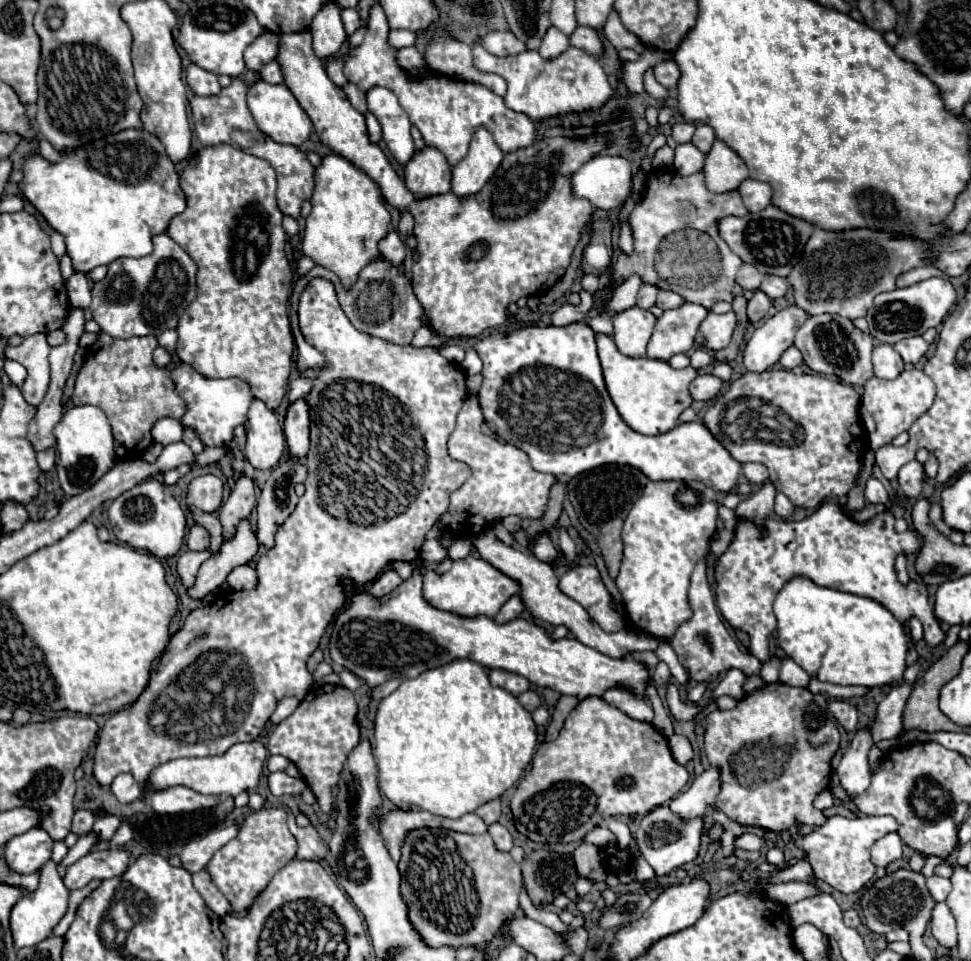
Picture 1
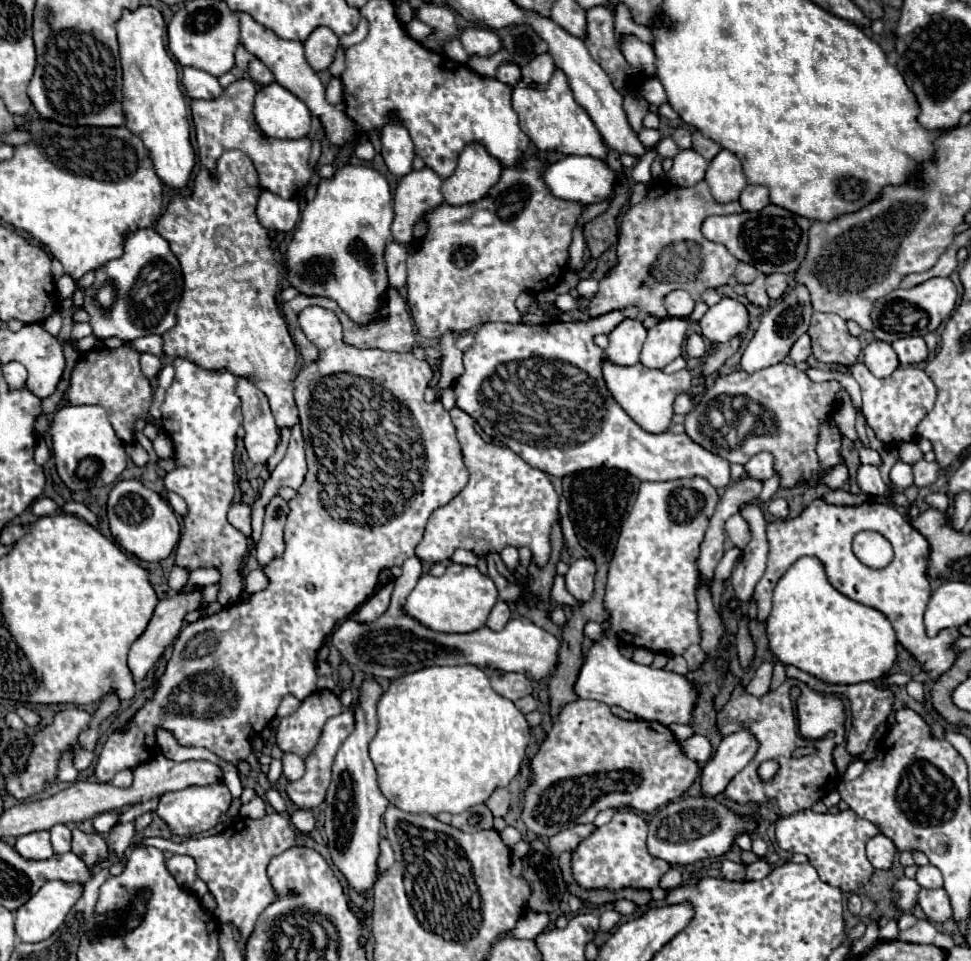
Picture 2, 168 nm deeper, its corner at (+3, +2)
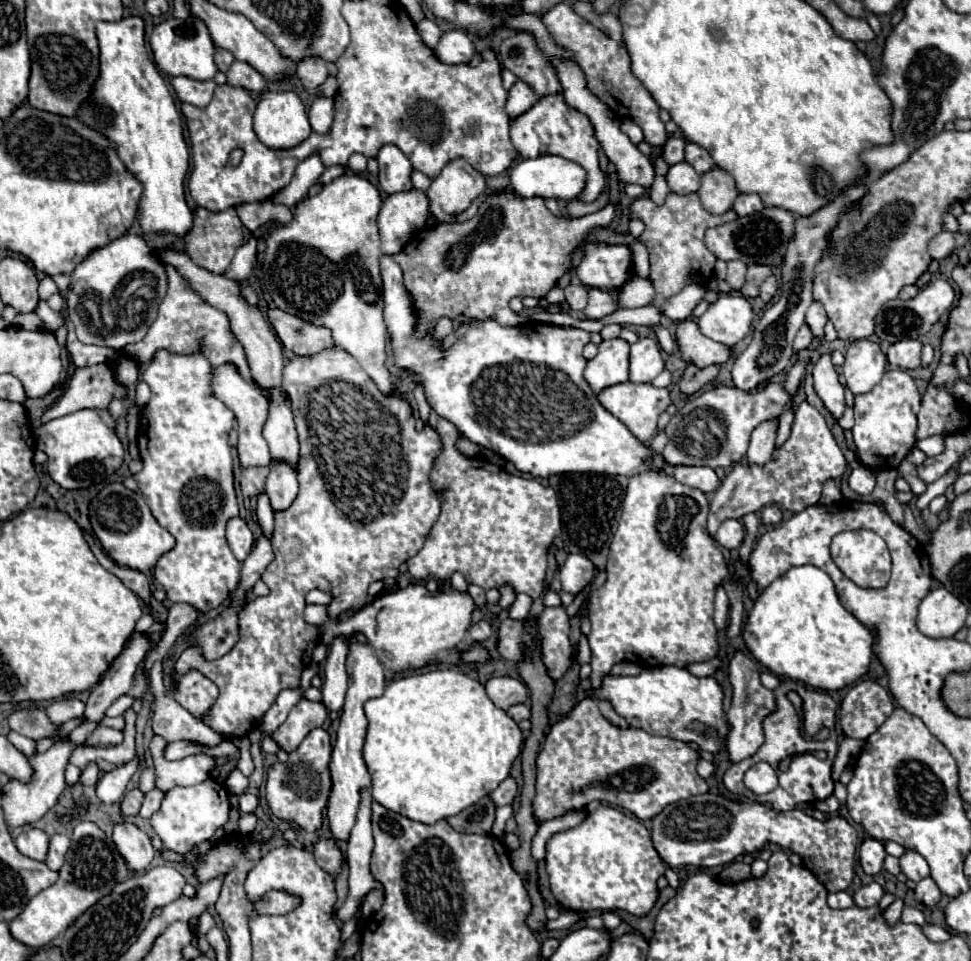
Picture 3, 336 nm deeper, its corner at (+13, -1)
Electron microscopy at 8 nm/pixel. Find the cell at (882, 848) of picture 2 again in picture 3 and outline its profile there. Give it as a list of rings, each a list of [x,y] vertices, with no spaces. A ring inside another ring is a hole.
[[[865,839],[859,847],[859,863],[867,875],[877,875],[883,869],[885,857],[885,847],[877,839]]]

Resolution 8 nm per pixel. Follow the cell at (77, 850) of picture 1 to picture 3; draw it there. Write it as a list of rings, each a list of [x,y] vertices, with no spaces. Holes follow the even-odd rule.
[[[139,787],[131,789],[131,791],[123,797],[123,803],[121,803],[123,815],[137,815],[137,813],[139,813],[139,809],[141,809],[143,797],[145,797],[145,793],[143,793]]]

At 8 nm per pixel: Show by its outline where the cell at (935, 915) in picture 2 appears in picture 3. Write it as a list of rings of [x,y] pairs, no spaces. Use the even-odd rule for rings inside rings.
[[[925,877],[925,879],[921,879],[921,881],[917,883],[915,899],[921,901],[921,903],[925,903],[927,907],[931,907],[931,905],[939,903],[939,899],[941,899],[941,891],[939,891],[937,883],[935,883],[931,877]]]

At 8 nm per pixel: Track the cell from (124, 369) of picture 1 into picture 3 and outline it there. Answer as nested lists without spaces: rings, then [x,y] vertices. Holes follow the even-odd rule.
[[[93,365],[77,369],[71,377],[67,391],[59,401],[55,401],[41,417],[41,421],[51,421],[81,409],[107,409],[111,399],[123,399],[125,387],[115,379],[115,373],[109,365]]]

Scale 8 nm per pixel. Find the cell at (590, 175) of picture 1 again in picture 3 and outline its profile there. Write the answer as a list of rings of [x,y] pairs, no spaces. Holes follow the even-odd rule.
[[[541,155],[535,159],[523,159],[515,163],[511,169],[513,171],[509,173],[509,183],[513,191],[521,197],[543,197],[543,199],[553,197],[559,201],[571,201],[577,199],[577,195],[585,187],[585,171],[577,163],[563,159],[559,155]]]

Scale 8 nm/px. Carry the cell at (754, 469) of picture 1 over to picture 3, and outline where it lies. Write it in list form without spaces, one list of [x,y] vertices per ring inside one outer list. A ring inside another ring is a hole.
[[[769,419],[769,421],[763,421],[761,425],[757,425],[753,429],[751,445],[749,445],[749,451],[747,451],[747,461],[749,463],[765,465],[771,459],[771,453],[775,449],[777,427],[779,427],[779,421],[777,419]]]

